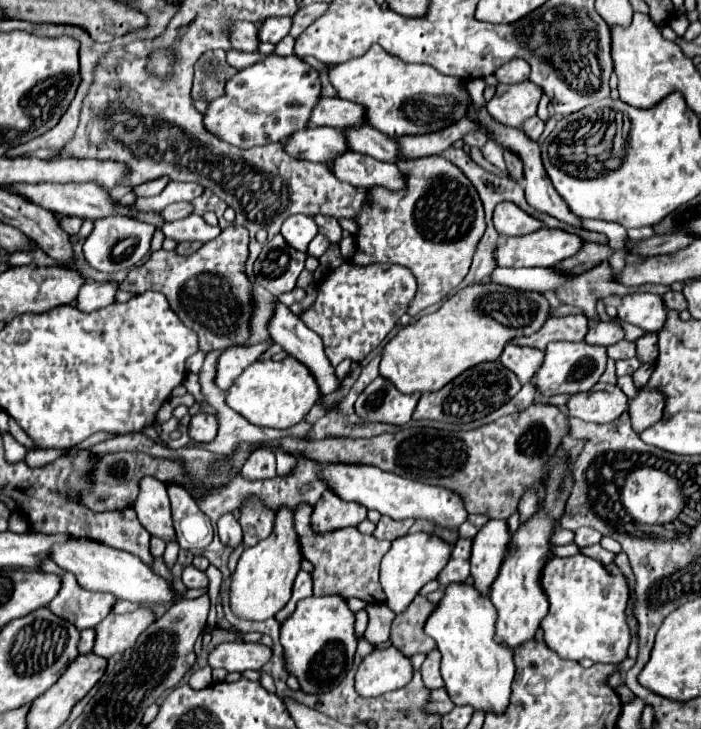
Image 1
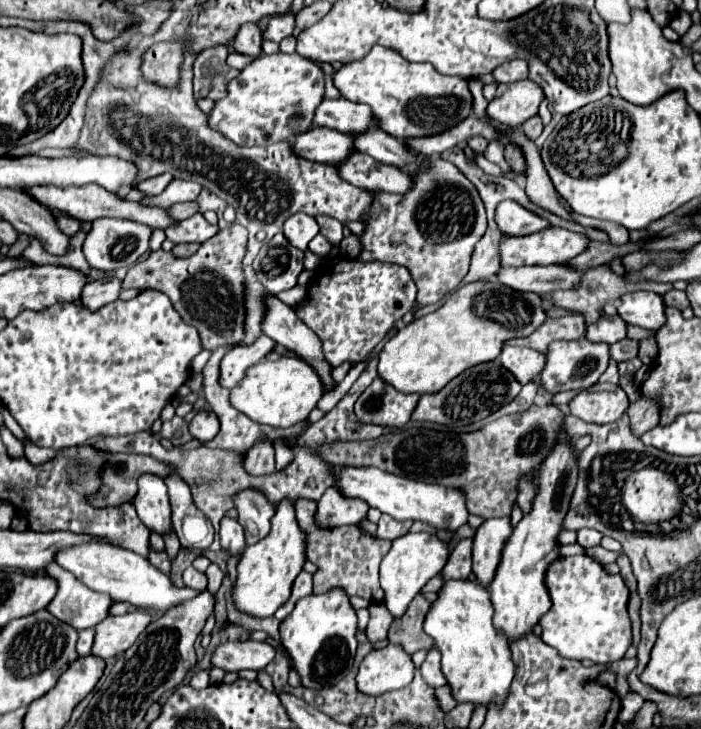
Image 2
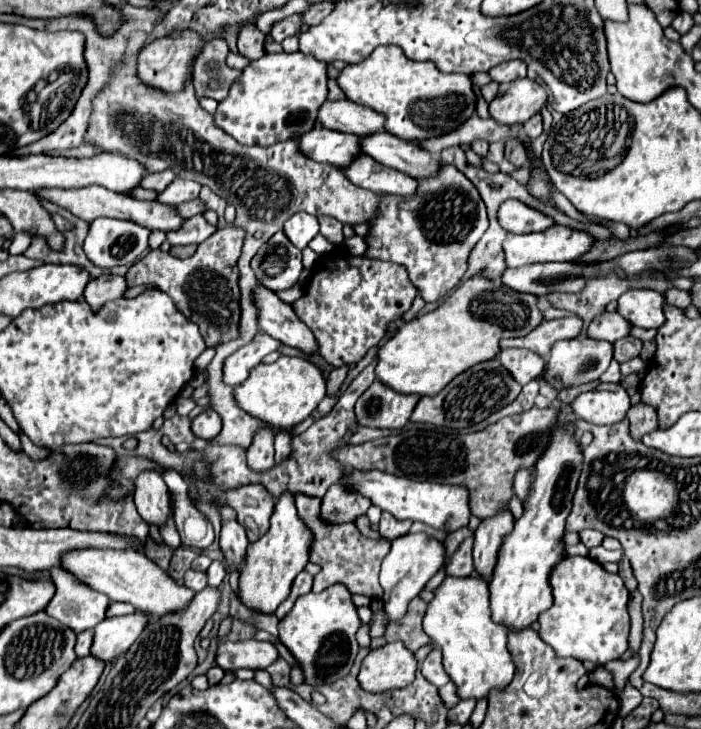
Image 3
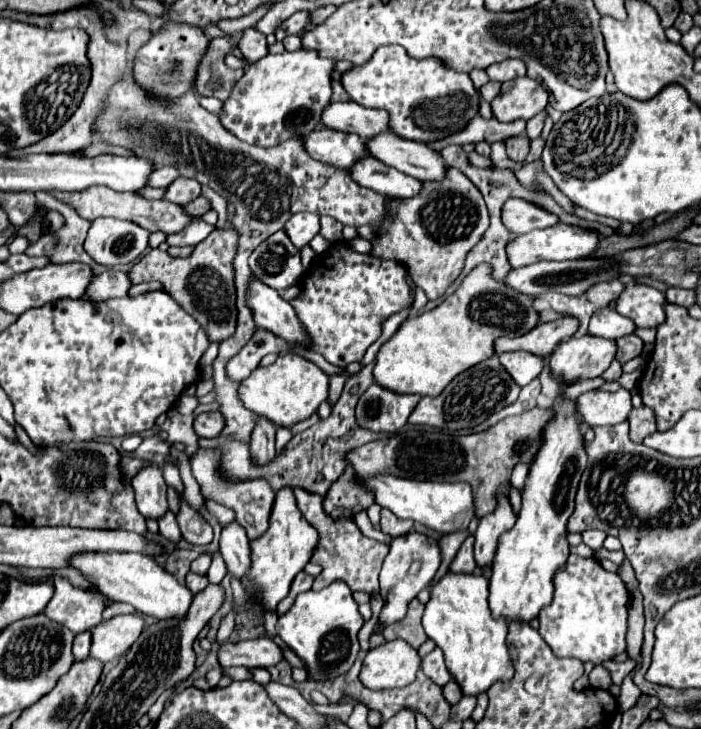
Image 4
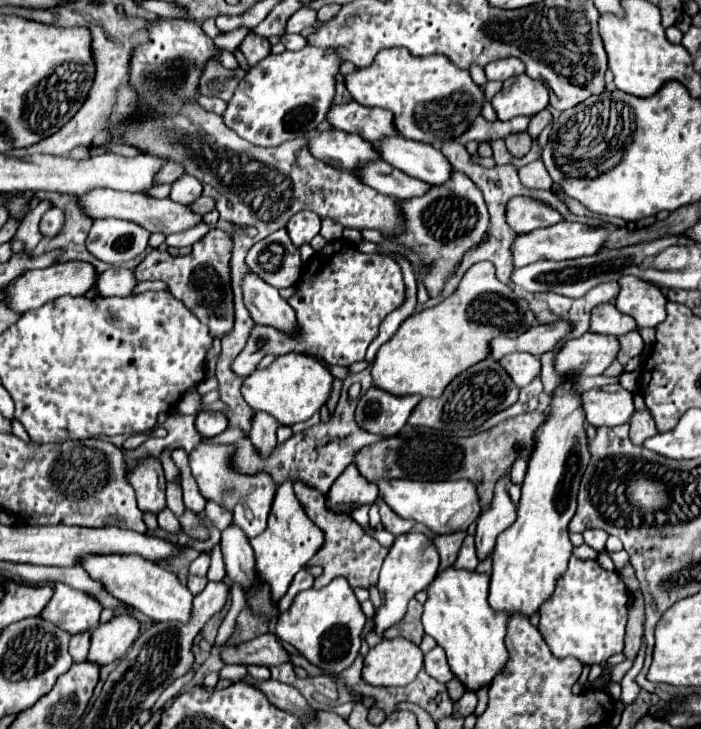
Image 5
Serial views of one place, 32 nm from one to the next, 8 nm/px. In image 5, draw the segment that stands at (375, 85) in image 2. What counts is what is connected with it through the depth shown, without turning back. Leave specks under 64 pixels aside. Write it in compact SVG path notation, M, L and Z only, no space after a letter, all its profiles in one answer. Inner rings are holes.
M384 48L366 68L356 68L344 76L352 98L362 106L386 108L394 114L396 130L410 140L440 146L452 136L466 132L480 114L484 92L470 78L468 70L458 70L442 56L414 58L406 48Z

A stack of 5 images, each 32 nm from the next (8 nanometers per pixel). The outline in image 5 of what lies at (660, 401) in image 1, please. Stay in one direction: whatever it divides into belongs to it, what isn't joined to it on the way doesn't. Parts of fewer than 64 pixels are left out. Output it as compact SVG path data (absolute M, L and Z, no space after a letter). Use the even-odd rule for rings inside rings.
M636 410L630 418L630 440L634 444L642 444L646 438L654 436L658 430L654 426L654 418L650 410Z

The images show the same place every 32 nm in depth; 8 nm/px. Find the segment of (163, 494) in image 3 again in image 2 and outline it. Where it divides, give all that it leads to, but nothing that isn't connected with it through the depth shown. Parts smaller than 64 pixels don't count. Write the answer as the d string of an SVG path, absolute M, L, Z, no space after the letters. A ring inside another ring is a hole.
M144 474L138 480L138 494L134 498L134 508L138 512L138 518L148 530L160 536L172 532L170 502L162 478L154 478L154 474Z

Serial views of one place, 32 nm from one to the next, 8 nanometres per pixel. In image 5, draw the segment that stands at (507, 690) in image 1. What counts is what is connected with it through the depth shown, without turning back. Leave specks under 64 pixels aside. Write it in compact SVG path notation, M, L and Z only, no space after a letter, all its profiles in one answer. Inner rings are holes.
M446 568L428 586L428 600L424 604L422 624L424 632L444 648L452 674L464 684L466 692L478 692L490 686L492 680L504 672L508 652L504 646L506 622L502 614L494 614L488 604L488 574Z

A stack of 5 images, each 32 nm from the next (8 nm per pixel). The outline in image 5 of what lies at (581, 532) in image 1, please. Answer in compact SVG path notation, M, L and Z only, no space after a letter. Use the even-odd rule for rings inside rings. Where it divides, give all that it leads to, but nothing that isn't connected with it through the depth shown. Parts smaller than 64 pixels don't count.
M586 530L582 536L584 536L584 542L588 546L592 546L596 552L604 550L604 544L606 544L606 538L608 538L606 532L602 532L602 530Z

